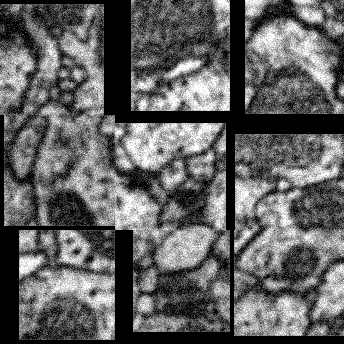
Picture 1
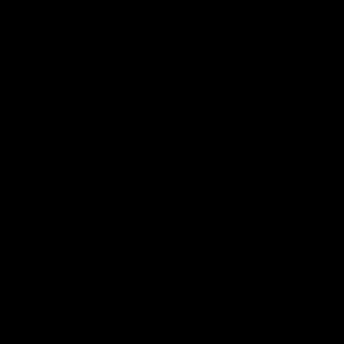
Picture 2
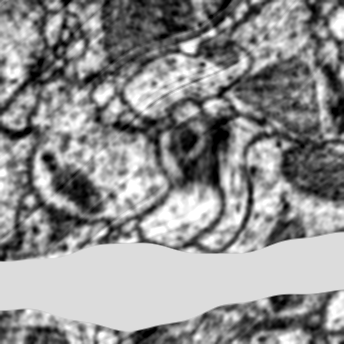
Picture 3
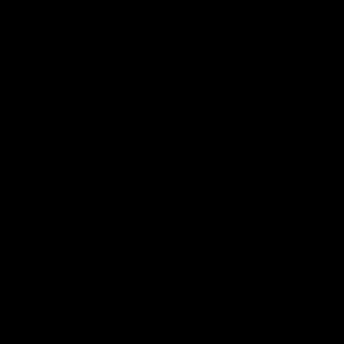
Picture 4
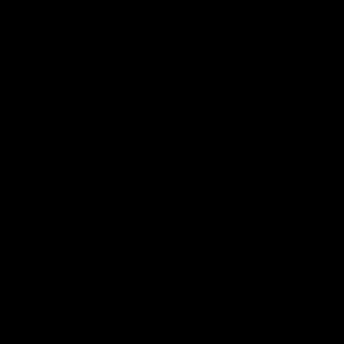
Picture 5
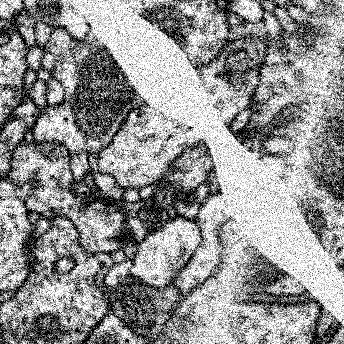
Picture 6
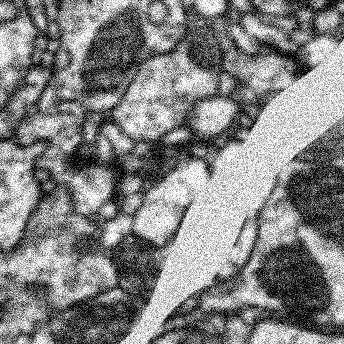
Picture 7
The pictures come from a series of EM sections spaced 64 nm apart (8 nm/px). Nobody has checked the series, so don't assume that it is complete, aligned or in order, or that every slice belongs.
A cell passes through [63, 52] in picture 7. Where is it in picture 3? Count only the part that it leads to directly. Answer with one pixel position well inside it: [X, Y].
[76, 48]

